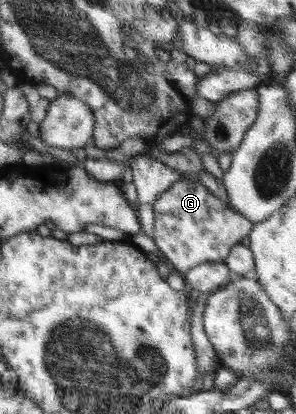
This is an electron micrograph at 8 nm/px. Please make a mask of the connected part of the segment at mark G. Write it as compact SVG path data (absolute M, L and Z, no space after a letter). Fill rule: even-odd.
M181 178L175 181L160 197L154 202L155 226L153 228L153 241L159 248L161 254L170 262L170 268L179 272L182 276L192 268L211 261L224 261L229 251L241 242L254 228L247 218L233 208L227 208L225 203L216 196L213 196L200 182Z

